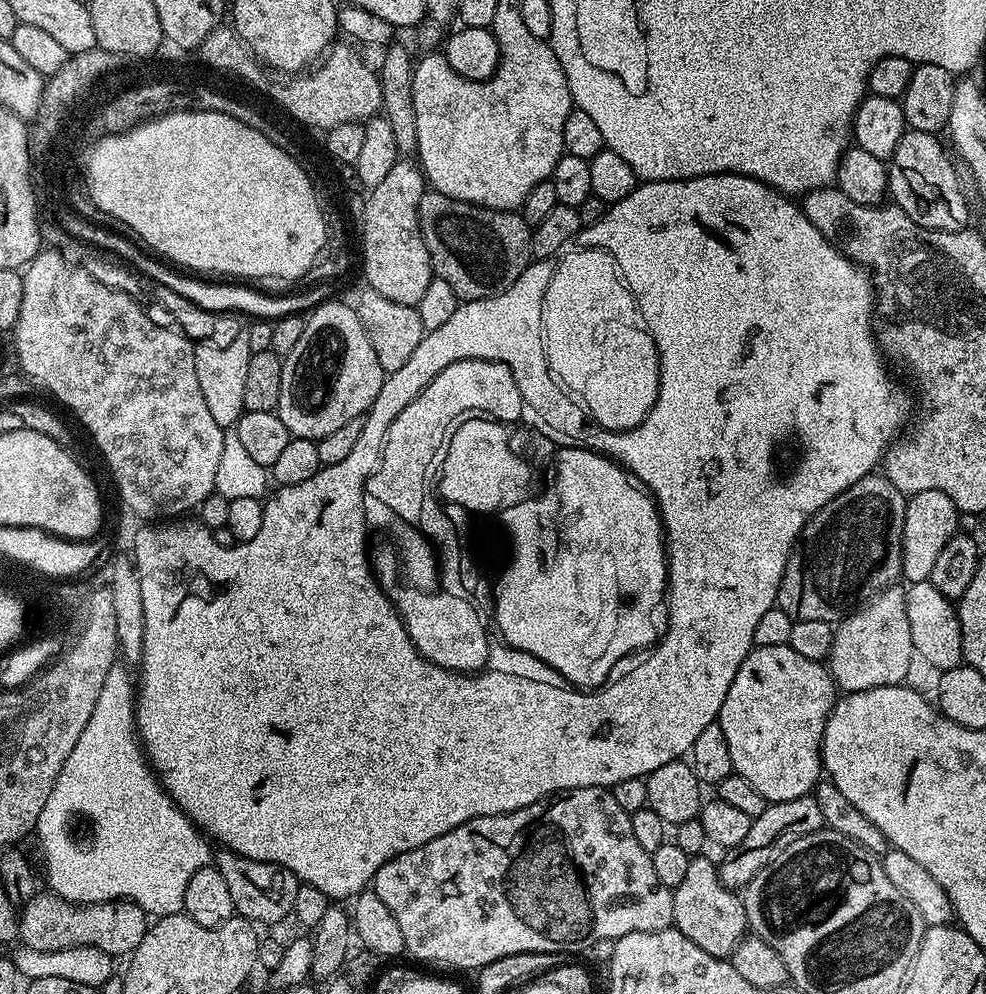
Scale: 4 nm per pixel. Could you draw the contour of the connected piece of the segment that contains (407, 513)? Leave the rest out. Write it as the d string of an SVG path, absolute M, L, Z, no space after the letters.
M463 360L446 366L446 370L442 370L442 374L438 374L438 378L398 414L398 418L394 418L380 466L368 480L366 492L386 502L405 525L418 526L426 516L440 510L442 504L434 485L450 446L444 424L448 424L456 412L464 412L464 408L492 408L496 416L508 416L510 426L514 418L524 416L526 412L518 382L514 382L514 374L504 364L496 360Z

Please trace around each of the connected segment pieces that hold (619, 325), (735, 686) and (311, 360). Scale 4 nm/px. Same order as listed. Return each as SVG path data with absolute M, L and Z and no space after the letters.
M599 246L572 251L565 251L559 257L560 265L551 269L552 277L546 286L544 349L547 362L560 387L579 401L600 427L609 428L612 432L625 432L642 423L658 398L660 359L656 343L645 321L634 328L624 324L630 322L630 318L642 318L642 314L636 299L628 300L631 288L626 292L612 292L612 267L616 265L612 255Z
M788 644L753 647L742 666L738 666L738 674L734 674L730 690L726 690L726 702L722 702L718 717L722 734L726 734L726 746L730 746L733 773L746 778L769 804L800 800L809 795L822 776L820 747L824 727L837 699L836 682L821 661L802 658L802 654Z
M341 303L317 305L305 319L302 338L282 360L282 394L275 413L289 437L321 440L326 434L364 416L382 390L385 373L366 338L355 308Z

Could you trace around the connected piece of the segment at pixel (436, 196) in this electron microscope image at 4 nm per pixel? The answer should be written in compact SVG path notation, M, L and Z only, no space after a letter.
M428 190L418 206L418 218L432 271L450 285L457 301L496 296L533 263L532 228L519 211L499 212Z

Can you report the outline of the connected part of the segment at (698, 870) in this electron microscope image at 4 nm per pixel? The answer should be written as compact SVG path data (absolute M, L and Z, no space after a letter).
M701 854L689 859L686 875L683 876L682 882L678 882L678 886L673 891L672 901L674 902L673 925L682 934L686 934L686 938L690 938L690 942L697 944L701 950L706 950L706 954L714 954L721 958L731 957L734 949L739 946L749 931L743 899L733 889L724 885L717 861L711 860L708 854Z

